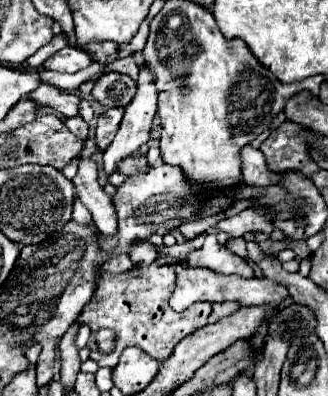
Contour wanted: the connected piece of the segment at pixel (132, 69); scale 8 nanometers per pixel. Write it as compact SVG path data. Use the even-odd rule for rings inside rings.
M129 56L129 58L123 58L123 60L115 60L107 70L109 70L109 72L127 74L127 76L131 76L133 80L137 80L137 76L139 76L139 68L131 62L131 56Z

